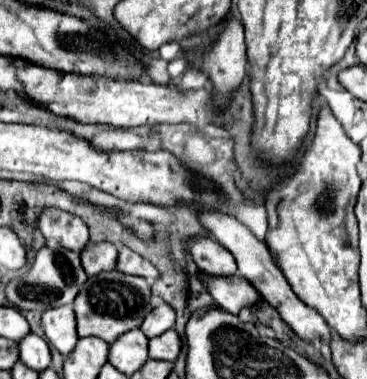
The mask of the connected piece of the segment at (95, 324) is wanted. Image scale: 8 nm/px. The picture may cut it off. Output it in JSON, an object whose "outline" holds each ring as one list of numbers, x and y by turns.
{"outline":[[118,270,110,272,100,272,98,276,88,278,84,284,82,292,74,300,74,310,76,310,76,320,78,320,78,336,98,336,112,344,120,334,140,328,148,312,152,310,150,306,150,286,144,278,138,276,128,276]]}

